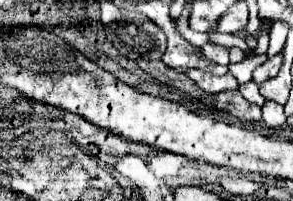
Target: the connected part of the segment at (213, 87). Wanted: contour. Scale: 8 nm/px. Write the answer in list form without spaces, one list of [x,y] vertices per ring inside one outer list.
[[[189,70],[187,74],[201,90],[205,90],[209,94],[217,94],[221,90],[237,90],[237,86],[239,86],[235,76],[229,72],[225,76],[213,76],[213,74],[207,74],[201,70]]]

